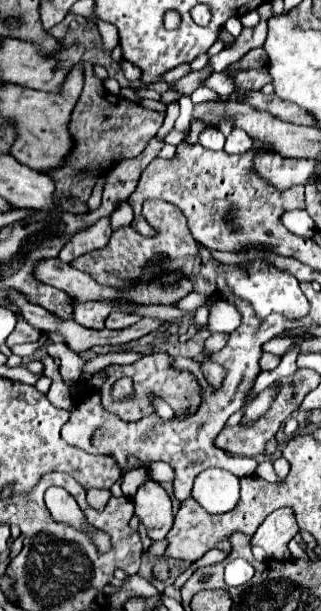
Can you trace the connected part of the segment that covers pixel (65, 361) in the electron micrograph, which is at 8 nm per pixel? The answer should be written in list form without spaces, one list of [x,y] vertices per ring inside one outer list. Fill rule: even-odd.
[[[46,344],[46,352],[52,358],[60,358],[60,376],[66,384],[76,384],[82,376],[82,366],[84,366],[84,358],[80,354],[76,354],[74,350],[70,350],[66,344]]]

